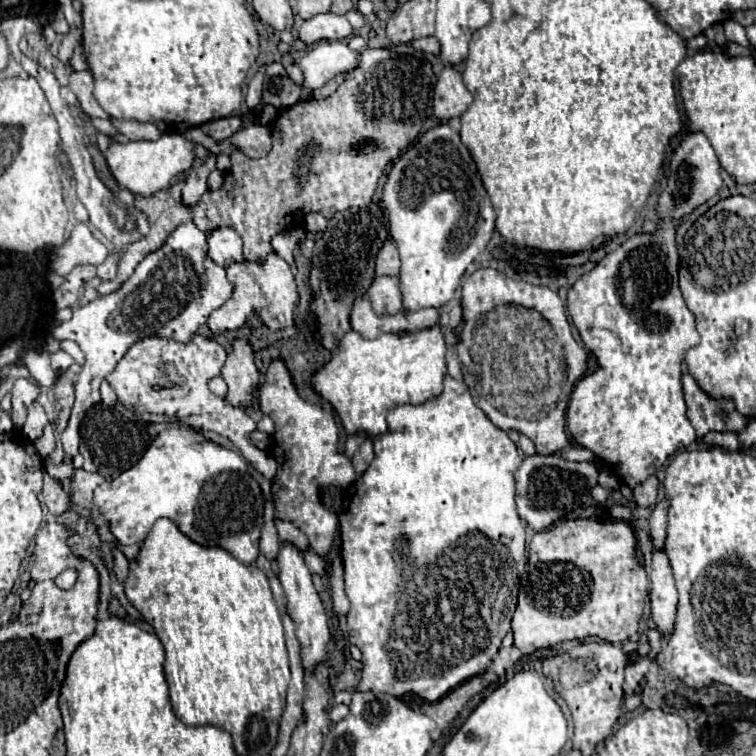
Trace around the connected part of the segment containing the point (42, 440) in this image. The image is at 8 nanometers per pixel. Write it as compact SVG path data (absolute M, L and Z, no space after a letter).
M48 423L43 434L34 442L35 448L41 458L48 457L56 448L55 429L52 423Z

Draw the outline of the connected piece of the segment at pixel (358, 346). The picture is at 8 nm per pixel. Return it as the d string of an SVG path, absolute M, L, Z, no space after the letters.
M441 325L411 333L383 333L377 339L363 339L357 331L349 331L331 361L313 375L313 387L333 405L347 433L365 431L375 437L387 431L385 415L391 407L403 403L421 405L443 393L445 355L447 341Z

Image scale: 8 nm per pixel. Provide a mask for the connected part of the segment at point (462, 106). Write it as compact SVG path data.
M445 67L437 79L433 93L433 115L437 119L461 117L473 103L473 95L463 85L463 77L455 67Z

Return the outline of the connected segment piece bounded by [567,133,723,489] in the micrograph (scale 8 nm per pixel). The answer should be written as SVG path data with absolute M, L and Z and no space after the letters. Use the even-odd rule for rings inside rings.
M689 133L681 141L671 157L669 171L669 189L665 189L659 197L661 223L657 227L657 235L629 237L617 251L605 255L587 275L583 275L569 289L567 297L567 309L575 327L587 349L597 355L599 361L599 369L585 375L571 393L567 405L567 429L579 445L609 463L631 489L653 475L671 453L697 441L693 425L685 417L681 363L685 351L699 343L699 333L695 329L695 317L687 309L677 283L679 255L675 247L675 229L683 215L707 203L721 189L723 179L721 163L703 133Z

